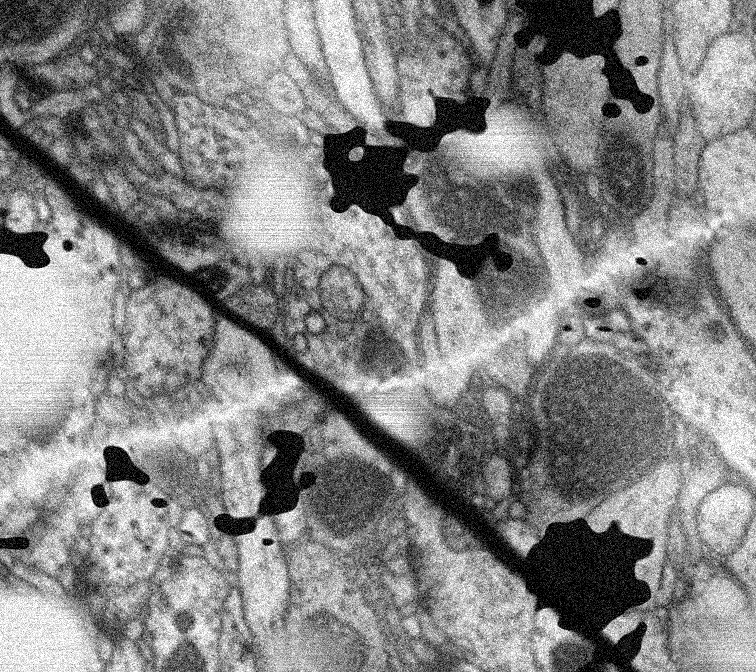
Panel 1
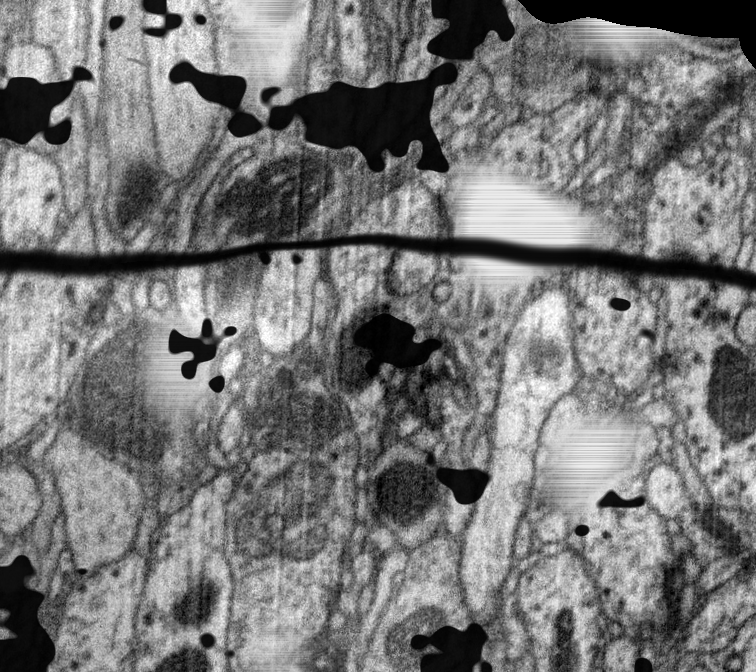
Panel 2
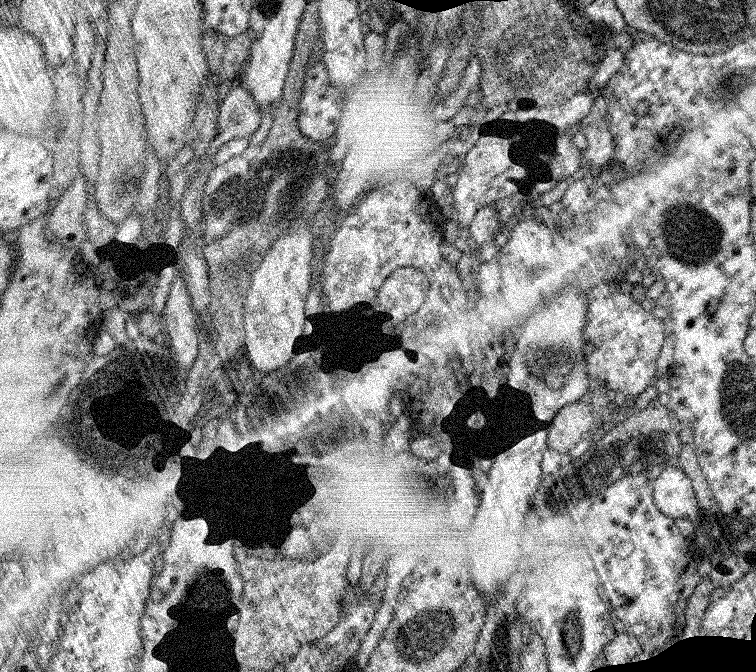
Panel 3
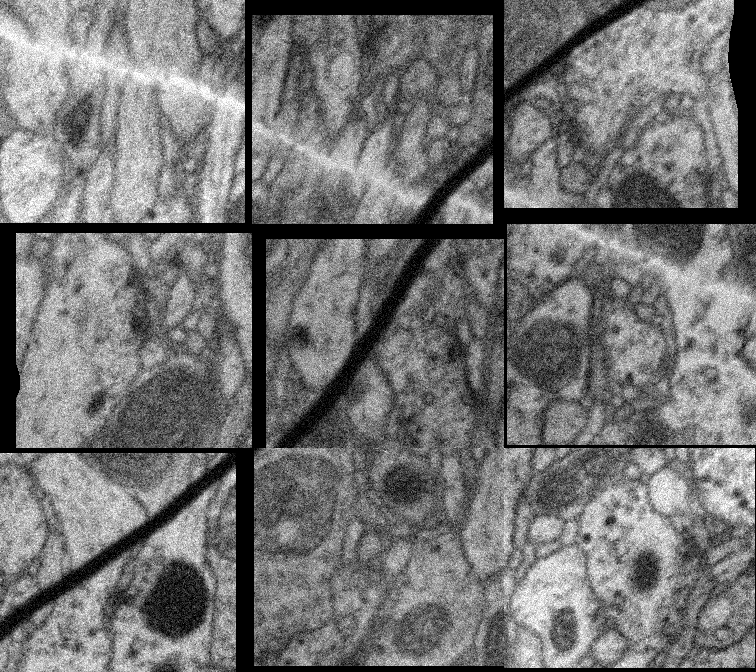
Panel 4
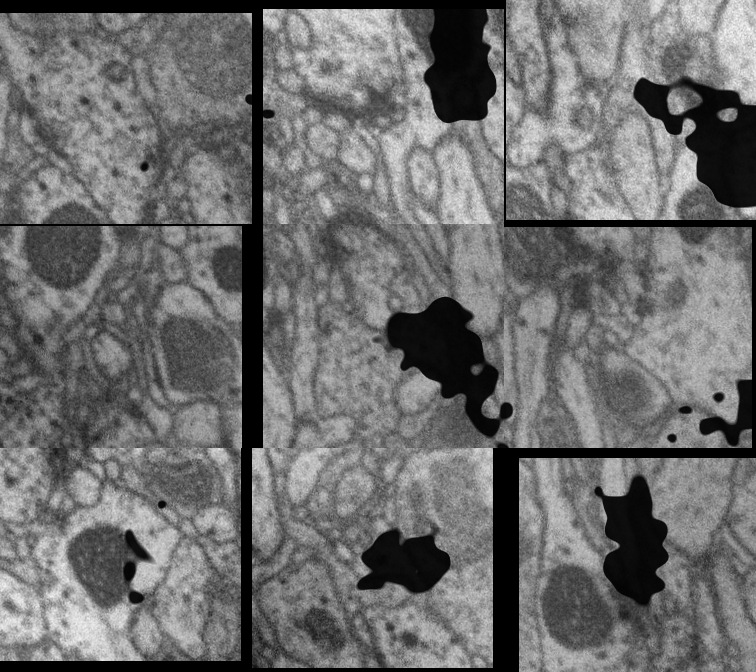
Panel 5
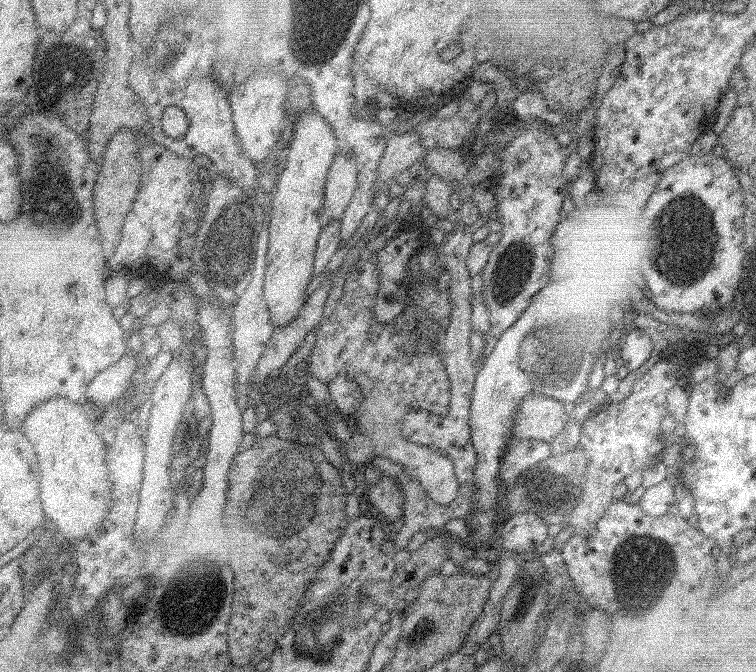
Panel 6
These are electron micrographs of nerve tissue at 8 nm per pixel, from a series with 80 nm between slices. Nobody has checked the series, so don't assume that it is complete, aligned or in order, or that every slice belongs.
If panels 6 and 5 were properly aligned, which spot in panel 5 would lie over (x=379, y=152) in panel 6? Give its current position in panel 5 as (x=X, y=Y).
(x=386, y=161)

